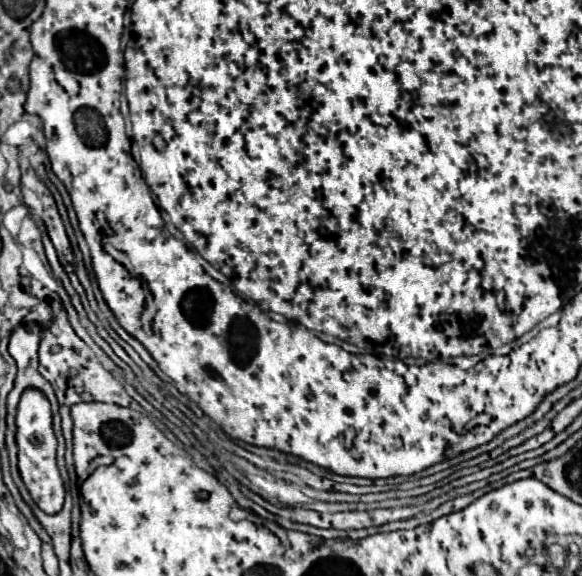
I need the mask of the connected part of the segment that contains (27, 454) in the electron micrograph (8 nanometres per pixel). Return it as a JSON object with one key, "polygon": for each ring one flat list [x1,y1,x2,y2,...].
{"polygon":[[27,388,21,394,19,406,17,406,17,450,19,450,19,474,35,500,35,504,45,512,45,514,57,514,63,506,65,498,65,488,63,480,55,462,55,448,57,448,57,438,53,434,53,416,51,416,51,404,47,396,37,390,37,388]]}

